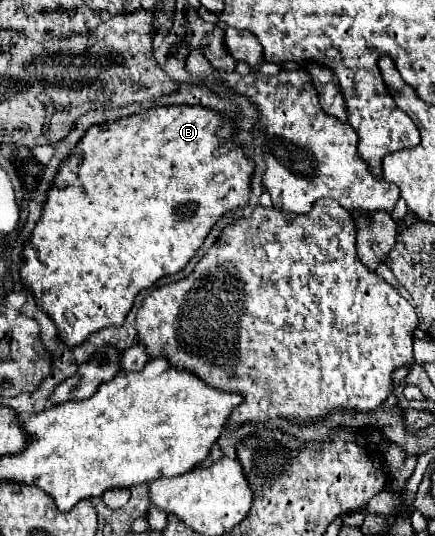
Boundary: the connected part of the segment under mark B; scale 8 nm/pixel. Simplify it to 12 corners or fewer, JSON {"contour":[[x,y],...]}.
{"contour":[[211,109],[89,127],[21,283],[67,347],[249,201]]}

